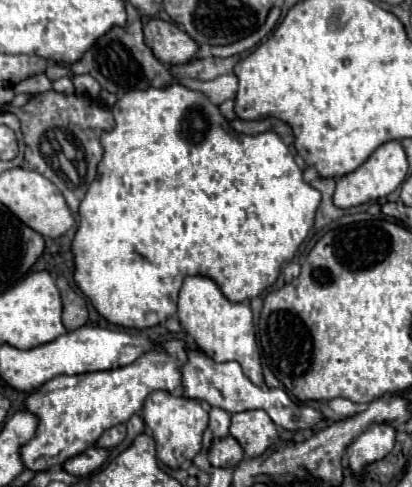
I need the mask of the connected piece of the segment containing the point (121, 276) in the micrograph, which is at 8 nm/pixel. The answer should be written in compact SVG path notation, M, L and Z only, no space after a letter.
M171 83L165 89L149 87L147 91L127 91L115 105L115 127L101 135L101 145L105 149L103 159L97 167L97 179L91 183L85 199L79 205L79 229L73 239L73 255L75 255L75 281L79 289L91 299L93 307L113 325L129 327L129 329L147 329L163 323L173 313L177 313L177 293L181 283L189 275L205 275L211 277L223 291L223 295L233 301L249 301L261 295L267 287L271 287L279 269L285 261L293 259L299 245L307 237L309 229L315 221L315 211L321 201L321 193L303 181L303 171L295 163L291 151L281 141L275 131L267 131L261 135L241 135L231 123L221 115L219 107L209 101L209 97L201 91L193 91L181 83Z

